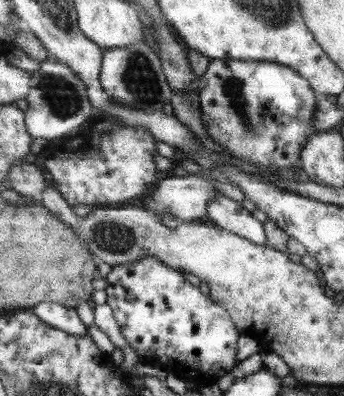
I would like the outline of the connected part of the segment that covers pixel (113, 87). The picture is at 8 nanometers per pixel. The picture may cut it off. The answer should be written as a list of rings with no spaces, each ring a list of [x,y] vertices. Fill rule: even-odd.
[[[146,40],[124,48],[106,49],[102,56],[101,84],[112,101],[146,113],[162,111],[173,94],[162,70],[160,57]]]

